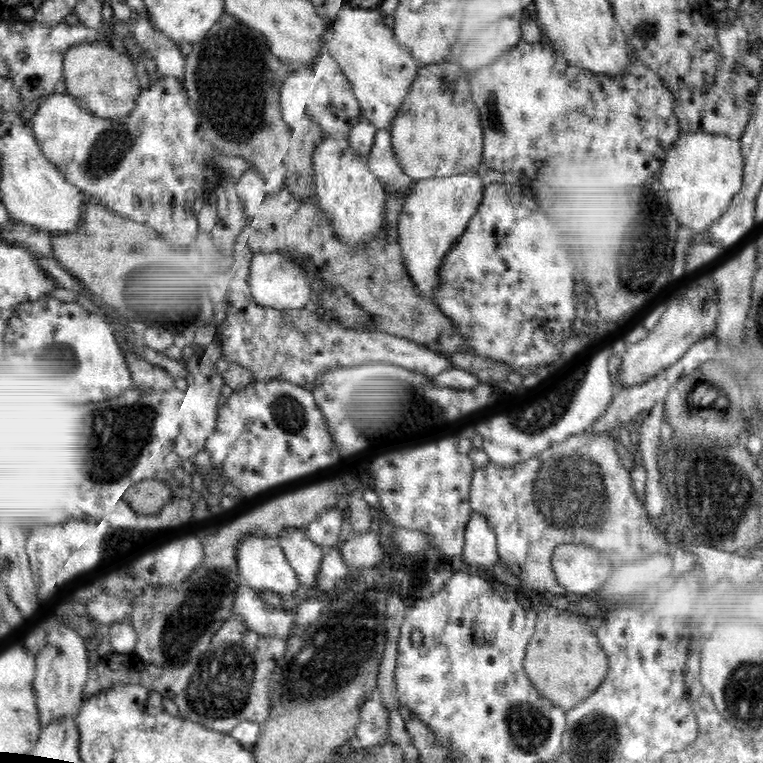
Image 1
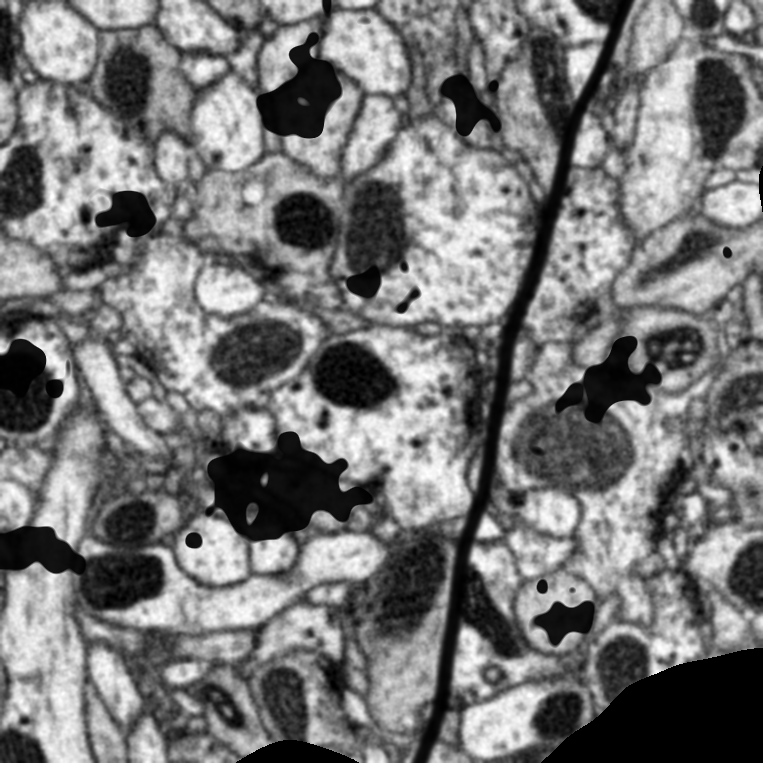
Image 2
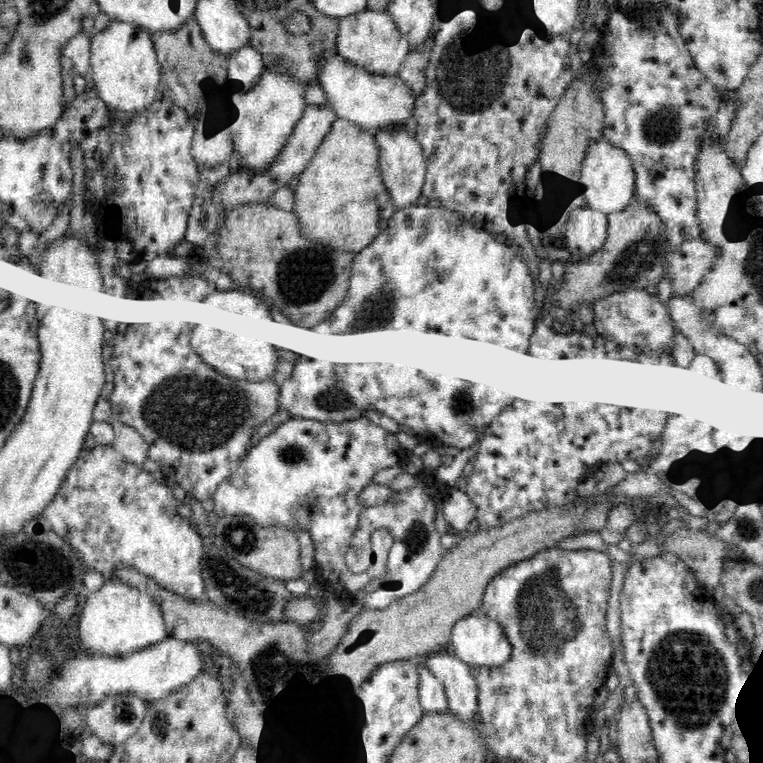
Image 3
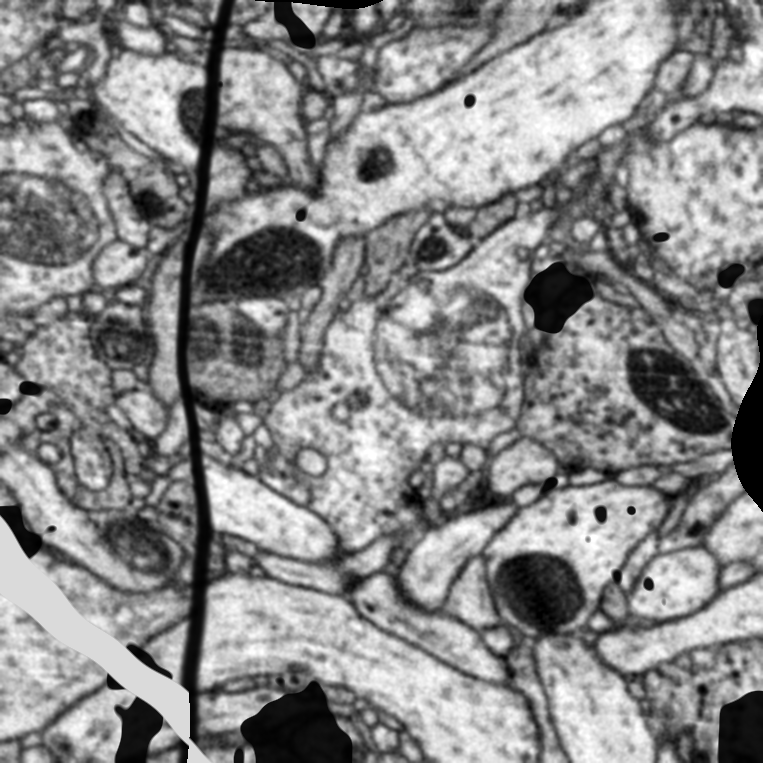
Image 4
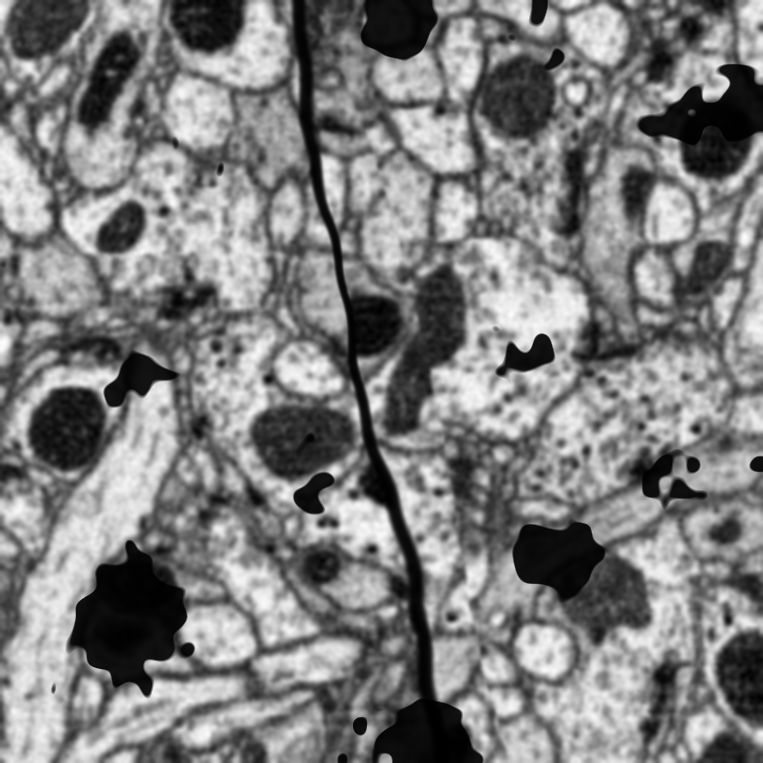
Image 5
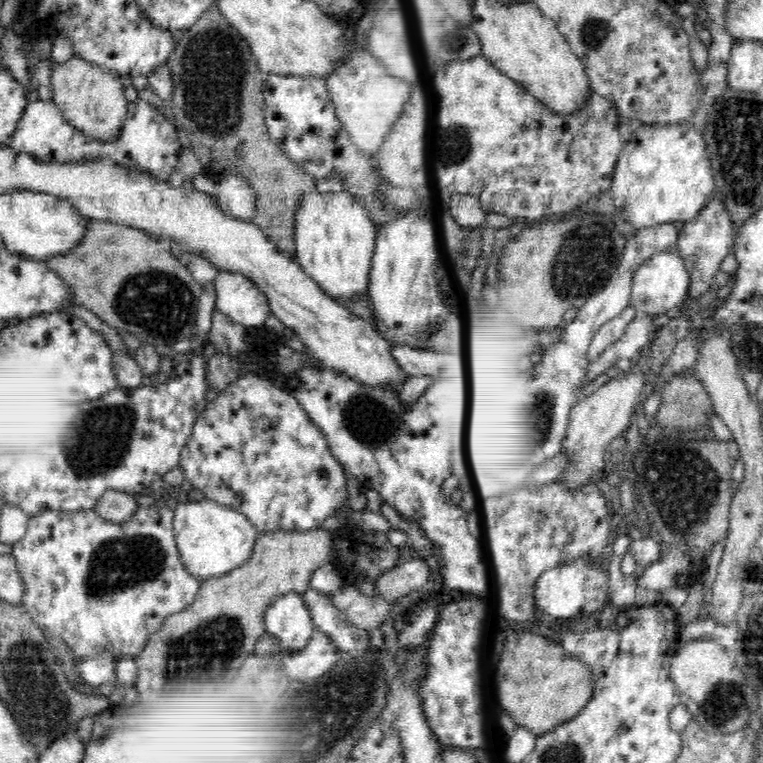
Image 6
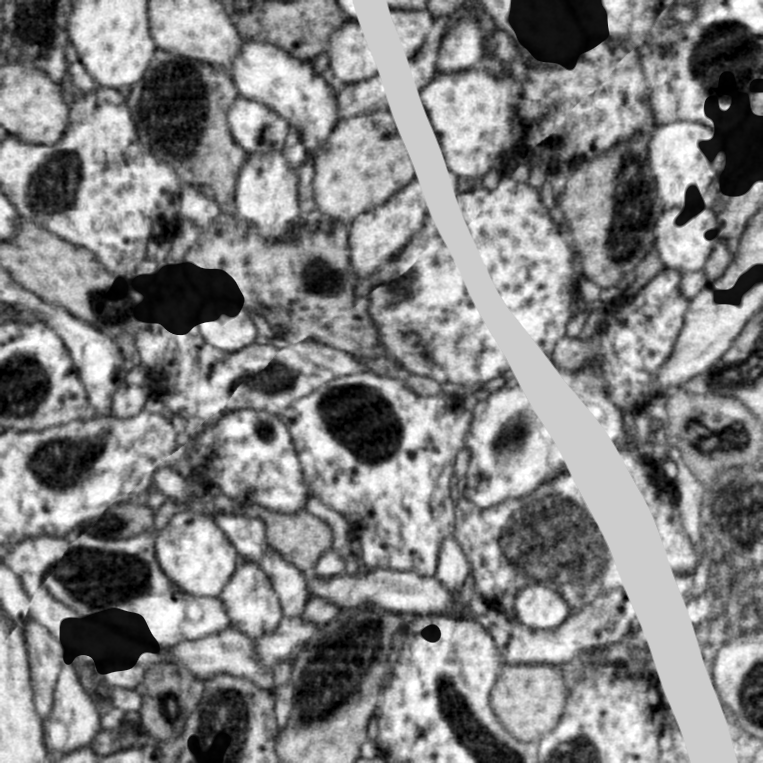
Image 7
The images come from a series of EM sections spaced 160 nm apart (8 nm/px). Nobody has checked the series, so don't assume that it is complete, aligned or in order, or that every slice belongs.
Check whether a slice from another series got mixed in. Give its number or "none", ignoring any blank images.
4

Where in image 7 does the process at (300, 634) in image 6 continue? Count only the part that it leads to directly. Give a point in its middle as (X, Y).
(255, 608)

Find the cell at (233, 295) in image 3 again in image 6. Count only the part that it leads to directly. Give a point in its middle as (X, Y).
(237, 297)

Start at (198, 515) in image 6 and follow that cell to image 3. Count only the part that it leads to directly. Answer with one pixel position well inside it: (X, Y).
(118, 620)

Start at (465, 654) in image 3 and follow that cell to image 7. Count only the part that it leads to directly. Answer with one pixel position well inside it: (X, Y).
(540, 608)

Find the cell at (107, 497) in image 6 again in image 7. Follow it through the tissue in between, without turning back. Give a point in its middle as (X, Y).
(117, 522)

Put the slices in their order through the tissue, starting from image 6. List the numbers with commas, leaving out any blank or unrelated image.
6, 1, 7, 2, 5, 3

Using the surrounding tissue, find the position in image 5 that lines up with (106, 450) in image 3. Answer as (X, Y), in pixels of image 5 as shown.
(189, 480)

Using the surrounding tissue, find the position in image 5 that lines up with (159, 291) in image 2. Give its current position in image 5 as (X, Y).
(235, 355)

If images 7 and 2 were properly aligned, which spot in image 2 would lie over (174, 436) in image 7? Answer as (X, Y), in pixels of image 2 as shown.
(182, 410)

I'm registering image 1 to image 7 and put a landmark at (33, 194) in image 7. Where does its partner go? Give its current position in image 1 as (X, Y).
(80, 169)

